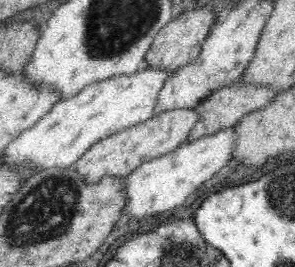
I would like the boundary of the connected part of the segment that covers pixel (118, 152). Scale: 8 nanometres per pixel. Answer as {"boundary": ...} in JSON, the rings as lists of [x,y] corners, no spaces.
{"boundary":[[[174,108],[162,111],[158,115],[140,123],[126,127],[107,135],[104,139],[89,147],[76,161],[80,176],[90,183],[102,180],[104,176],[128,176],[141,163],[152,158],[167,154],[188,140],[188,135],[194,130],[200,120],[200,113],[194,108]]]}

